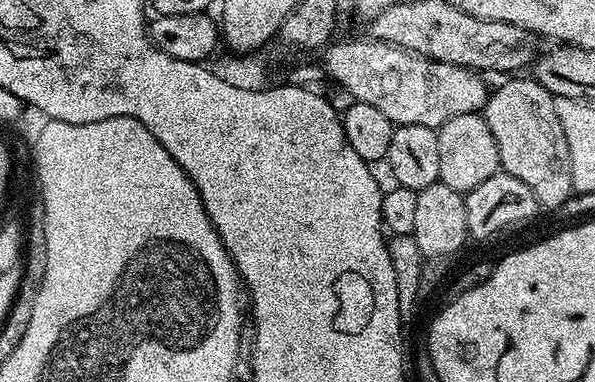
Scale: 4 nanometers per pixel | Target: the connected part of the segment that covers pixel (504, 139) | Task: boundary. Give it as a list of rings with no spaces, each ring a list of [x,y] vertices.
[[[509,77],[505,84],[488,96],[483,108],[483,117],[491,129],[491,137],[495,137],[495,145],[499,149],[500,170],[511,177],[519,177],[531,193],[535,193],[538,204],[542,208],[560,209],[574,194],[573,174],[571,173],[571,157],[567,149],[567,137],[563,133],[563,125],[559,125],[559,117],[555,113],[554,96],[550,95],[543,85],[539,85],[532,77]]]

